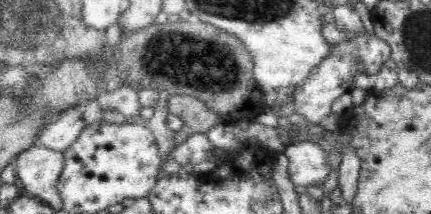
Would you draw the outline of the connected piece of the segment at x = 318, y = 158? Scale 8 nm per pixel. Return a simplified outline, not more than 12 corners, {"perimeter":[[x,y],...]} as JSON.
{"perimeter":[[289,144],[290,180],[299,186],[323,184],[331,172],[322,146]]}

